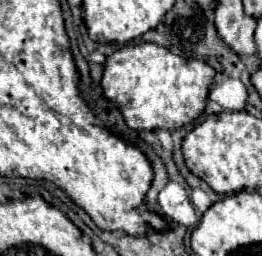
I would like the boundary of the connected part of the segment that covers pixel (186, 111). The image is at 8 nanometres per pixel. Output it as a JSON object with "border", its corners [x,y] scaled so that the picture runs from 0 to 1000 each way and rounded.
{"border":[[[508,172],[447,195],[401,242],[393,367],[447,414],[492,430],[469,445],[492,500],[515,508],[683,508],[782,438],[798,344],[821,273],[775,234],[714,234],[645,203],[615,172]]]}

